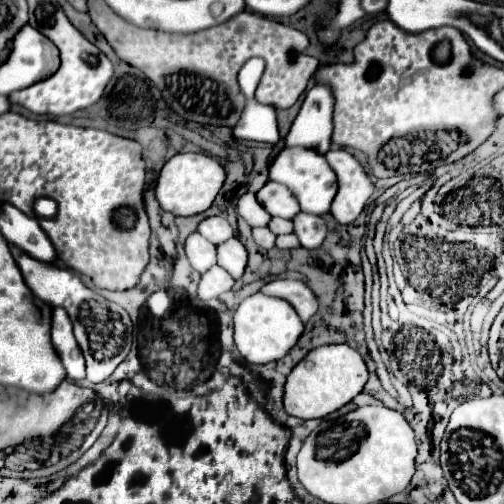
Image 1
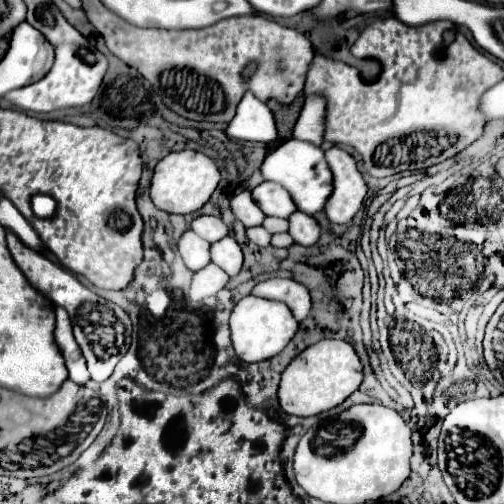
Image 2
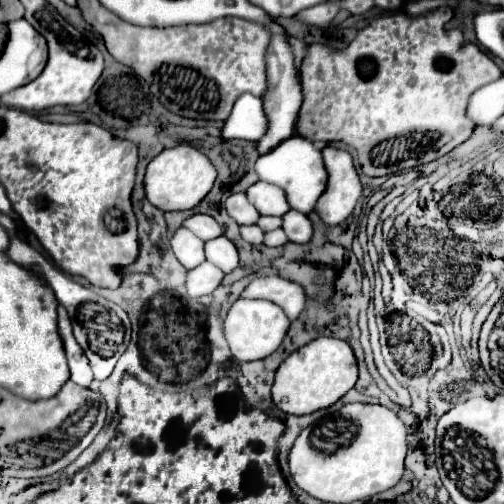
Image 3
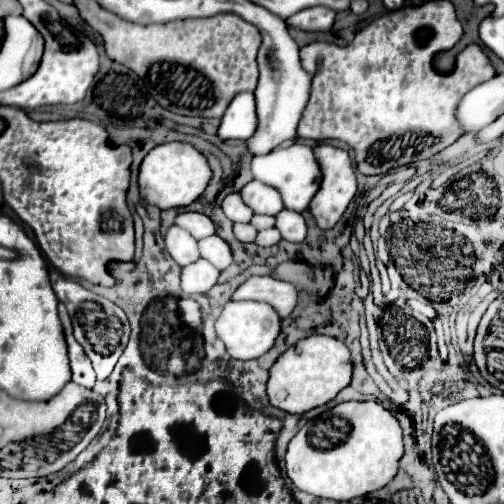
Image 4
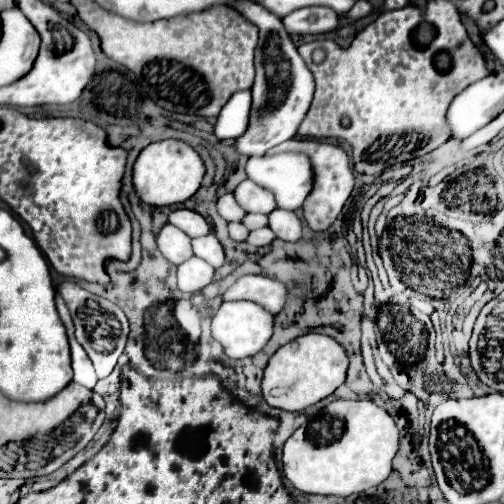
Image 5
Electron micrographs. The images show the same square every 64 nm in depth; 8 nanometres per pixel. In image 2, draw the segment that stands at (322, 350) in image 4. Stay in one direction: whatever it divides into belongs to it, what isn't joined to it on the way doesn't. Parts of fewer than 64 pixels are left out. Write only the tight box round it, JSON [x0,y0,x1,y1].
[278,340,362,416]

